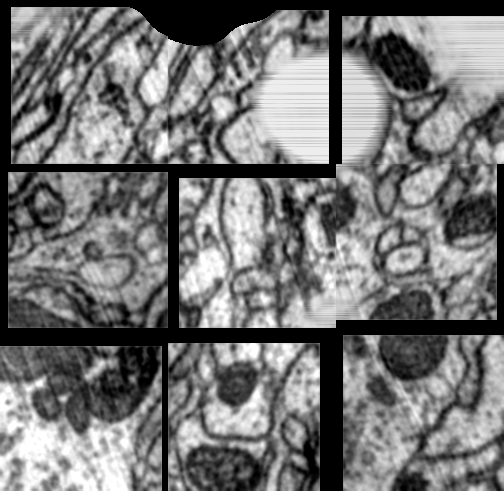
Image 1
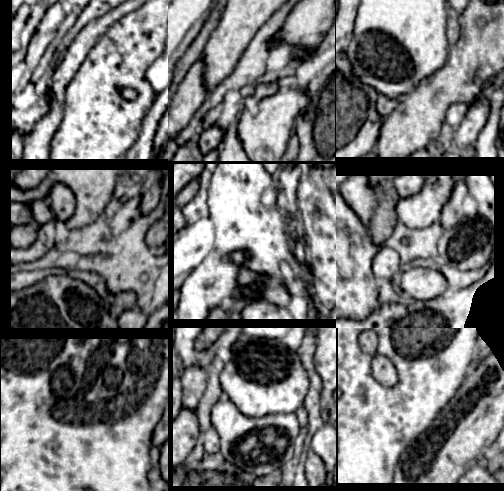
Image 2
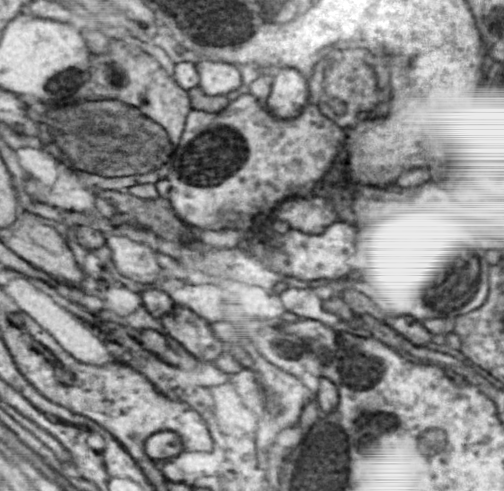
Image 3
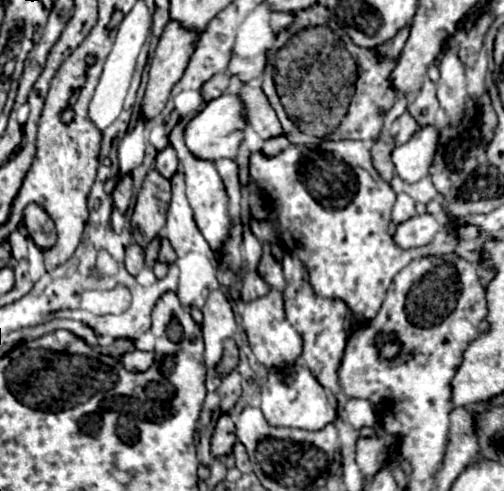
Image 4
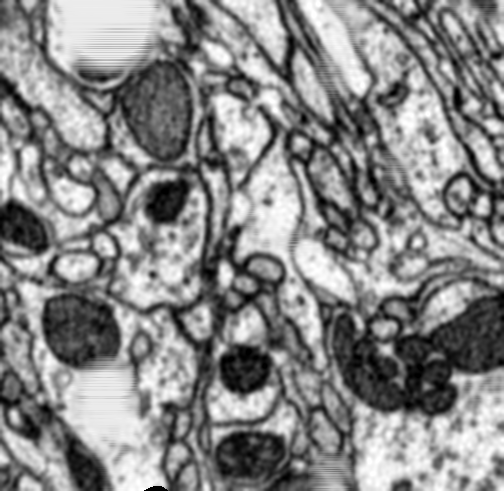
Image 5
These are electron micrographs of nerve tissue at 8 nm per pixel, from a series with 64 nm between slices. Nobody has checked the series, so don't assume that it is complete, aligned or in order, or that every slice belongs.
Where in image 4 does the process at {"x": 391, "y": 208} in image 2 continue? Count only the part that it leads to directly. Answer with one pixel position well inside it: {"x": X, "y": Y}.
{"x": 381, "y": 152}

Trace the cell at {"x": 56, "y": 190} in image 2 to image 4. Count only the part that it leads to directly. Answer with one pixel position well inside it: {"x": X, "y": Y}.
{"x": 41, "y": 228}

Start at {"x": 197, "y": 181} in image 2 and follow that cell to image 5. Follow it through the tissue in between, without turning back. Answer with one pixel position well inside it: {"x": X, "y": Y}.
{"x": 334, "y": 219}

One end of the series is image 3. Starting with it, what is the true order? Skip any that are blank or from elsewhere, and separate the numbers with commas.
3, 4, 1, 5, 2

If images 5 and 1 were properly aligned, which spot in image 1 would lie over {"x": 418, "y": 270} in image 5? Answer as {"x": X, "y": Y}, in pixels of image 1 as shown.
{"x": 91, "y": 275}

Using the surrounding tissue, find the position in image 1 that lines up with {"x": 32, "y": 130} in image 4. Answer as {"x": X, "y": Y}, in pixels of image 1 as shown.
{"x": 70, "y": 99}

